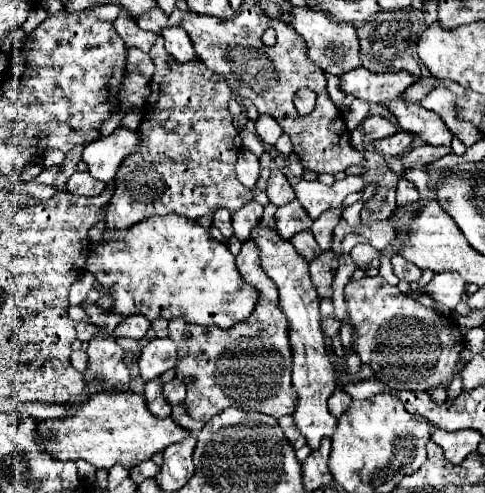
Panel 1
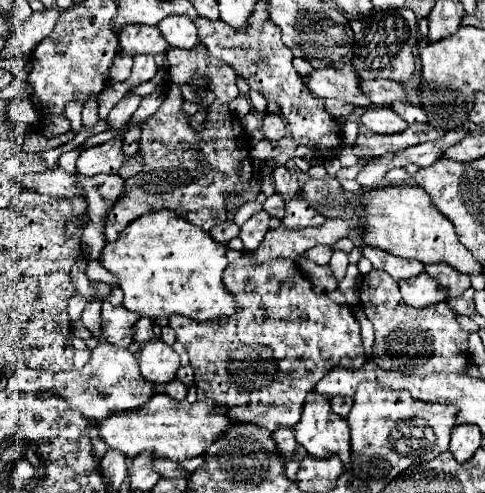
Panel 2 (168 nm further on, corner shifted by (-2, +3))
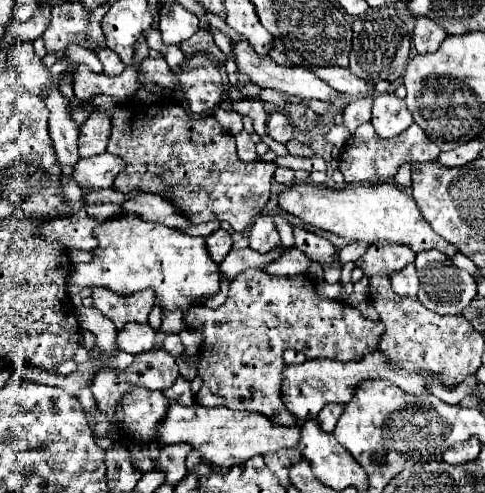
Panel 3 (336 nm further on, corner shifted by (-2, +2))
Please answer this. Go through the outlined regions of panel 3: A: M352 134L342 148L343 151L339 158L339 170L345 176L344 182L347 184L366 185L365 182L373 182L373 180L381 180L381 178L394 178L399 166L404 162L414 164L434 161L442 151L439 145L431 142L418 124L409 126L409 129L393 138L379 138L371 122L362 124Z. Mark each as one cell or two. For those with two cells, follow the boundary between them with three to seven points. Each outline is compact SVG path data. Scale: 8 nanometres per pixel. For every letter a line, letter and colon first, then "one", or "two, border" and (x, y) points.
A: one

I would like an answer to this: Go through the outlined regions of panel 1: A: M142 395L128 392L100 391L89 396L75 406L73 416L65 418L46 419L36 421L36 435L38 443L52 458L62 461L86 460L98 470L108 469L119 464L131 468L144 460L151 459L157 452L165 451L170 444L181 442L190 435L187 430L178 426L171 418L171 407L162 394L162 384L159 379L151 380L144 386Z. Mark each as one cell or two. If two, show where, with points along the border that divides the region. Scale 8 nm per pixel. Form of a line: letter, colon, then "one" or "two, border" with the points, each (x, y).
A: two, border (142, 394), (146, 407), (153, 415), (160, 418), (170, 417)

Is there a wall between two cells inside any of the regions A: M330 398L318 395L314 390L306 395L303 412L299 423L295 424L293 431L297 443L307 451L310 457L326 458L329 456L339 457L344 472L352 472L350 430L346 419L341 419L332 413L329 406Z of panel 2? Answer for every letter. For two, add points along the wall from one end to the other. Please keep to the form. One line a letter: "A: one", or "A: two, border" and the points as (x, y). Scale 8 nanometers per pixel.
A: one

